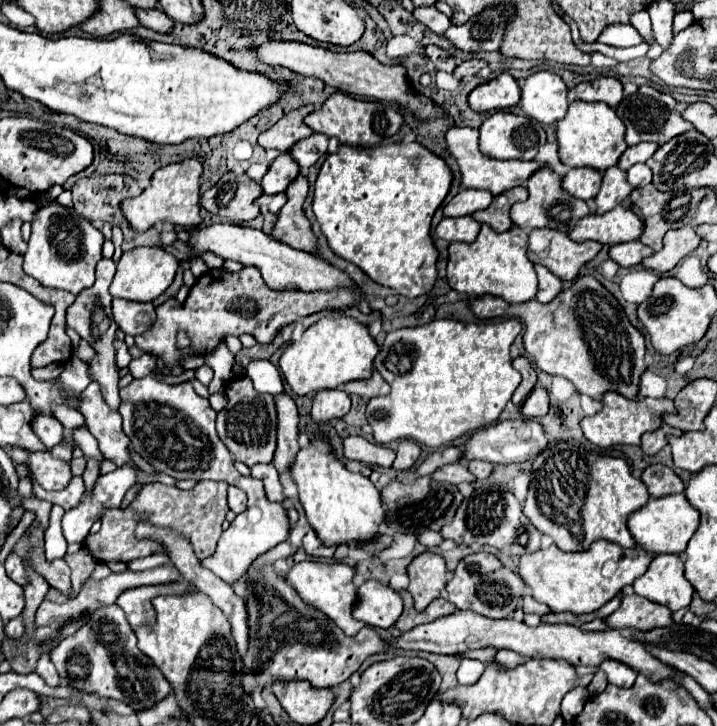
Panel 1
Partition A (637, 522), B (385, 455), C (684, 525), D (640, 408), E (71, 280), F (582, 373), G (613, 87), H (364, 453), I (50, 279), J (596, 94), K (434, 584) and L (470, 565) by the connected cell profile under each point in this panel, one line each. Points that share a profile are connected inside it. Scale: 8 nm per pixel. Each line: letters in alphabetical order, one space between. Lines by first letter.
A C
B H
D
E I
F
G J
K
L

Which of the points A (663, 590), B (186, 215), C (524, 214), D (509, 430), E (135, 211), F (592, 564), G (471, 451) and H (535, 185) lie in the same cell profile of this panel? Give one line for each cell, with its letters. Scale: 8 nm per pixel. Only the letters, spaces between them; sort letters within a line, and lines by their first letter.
A
B E
C H
D G
F

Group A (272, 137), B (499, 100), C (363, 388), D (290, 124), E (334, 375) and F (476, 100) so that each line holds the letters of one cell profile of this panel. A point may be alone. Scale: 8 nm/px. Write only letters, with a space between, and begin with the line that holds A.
A D
B F
C
E

